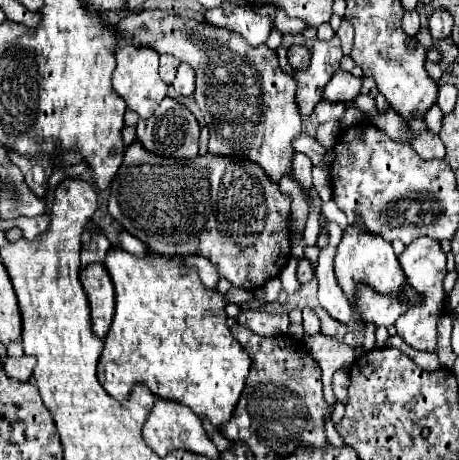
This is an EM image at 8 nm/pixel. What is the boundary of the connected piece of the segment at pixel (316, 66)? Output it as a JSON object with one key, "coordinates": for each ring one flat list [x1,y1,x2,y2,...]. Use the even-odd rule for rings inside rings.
{"coordinates":[[283,34,283,40,281,40,281,46,277,48,277,60,279,60,279,68,283,70,283,72,287,72,287,74,293,74,293,78,295,78,295,82,297,82,297,92,295,92,295,102,297,102,297,108,299,108,299,114,301,114,301,118,309,118,311,114,313,114,313,110,315,110,315,106,321,102,321,98,323,98,323,88,325,88,325,84,331,80,331,76,339,70,339,60,343,58,343,52,341,52,341,46,339,46,339,38,337,36,333,36,329,42,323,42,323,40,307,40,303,34],[293,44,303,44,303,46,307,46,309,50,311,50,311,66,305,70,305,72,301,72,301,74,293,74,293,68,289,66,289,62,287,62,287,50,289,50,289,46,293,46]]}

